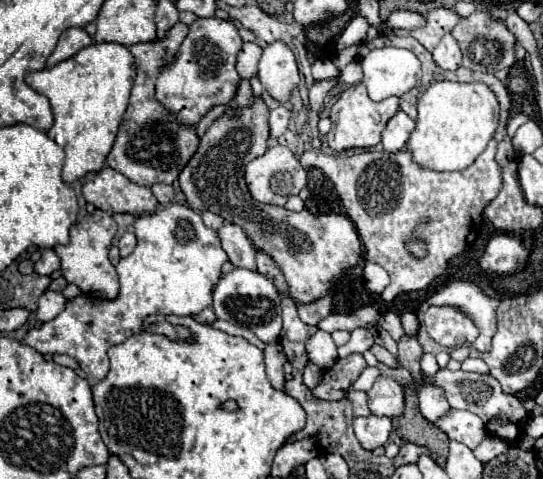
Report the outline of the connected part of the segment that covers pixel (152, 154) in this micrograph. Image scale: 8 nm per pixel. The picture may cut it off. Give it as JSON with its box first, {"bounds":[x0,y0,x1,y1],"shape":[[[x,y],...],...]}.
{"bounds":[106,22,200,186],"shape":[[[178,22],[174,28],[170,28],[170,32],[166,34],[164,40],[130,46],[130,52],[136,58],[136,80],[134,80],[130,104],[122,118],[120,130],[116,134],[114,148],[106,156],[106,164],[140,186],[152,186],[156,182],[172,184],[178,178],[180,170],[188,164],[190,156],[196,152],[198,142],[200,142],[194,126],[190,126],[190,128],[180,126],[176,116],[170,114],[154,98],[154,80],[158,78],[162,66],[174,58],[182,40],[186,38],[186,34],[188,34],[188,26]]]}

